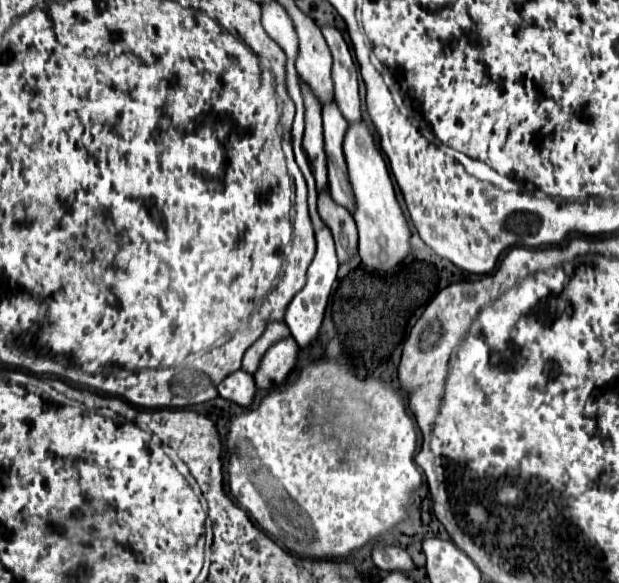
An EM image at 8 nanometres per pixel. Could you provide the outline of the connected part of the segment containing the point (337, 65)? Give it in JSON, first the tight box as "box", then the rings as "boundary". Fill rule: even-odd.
{"box":[322,26,360,122],"boundary":[[[322,26],[322,34],[332,52],[332,82],[334,82],[334,98],[342,108],[348,122],[360,120],[360,96],[358,96],[358,70],[352,62],[350,48],[342,36],[342,32],[334,26]]]}

